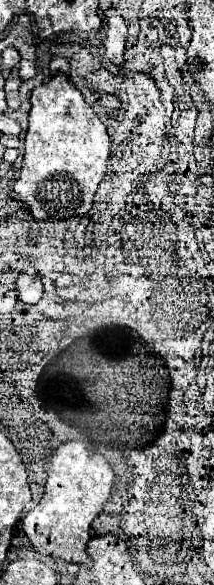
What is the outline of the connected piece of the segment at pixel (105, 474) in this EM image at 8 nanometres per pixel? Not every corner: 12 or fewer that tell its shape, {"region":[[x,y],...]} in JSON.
{"region":[[83,442],[59,446],[21,520],[39,554],[91,566],[93,520],[115,472]]}

